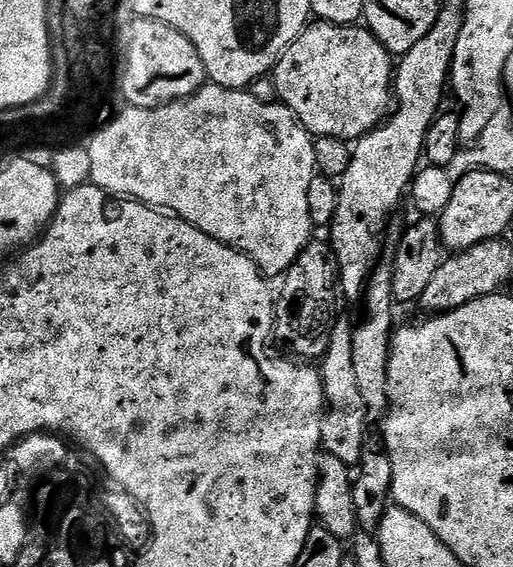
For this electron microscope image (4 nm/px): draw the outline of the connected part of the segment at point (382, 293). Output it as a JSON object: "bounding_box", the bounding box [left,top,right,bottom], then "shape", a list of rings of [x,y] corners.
{"bounding_box":[353,267,398,418],"shape":[[[377,267],[372,279],[368,281],[366,295],[362,300],[368,320],[360,320],[353,334],[355,374],[358,374],[358,386],[362,389],[362,398],[368,407],[368,415],[372,418],[383,417],[390,407],[388,368],[391,366],[392,337],[398,324],[398,301],[393,292],[393,269],[384,267]]]}

